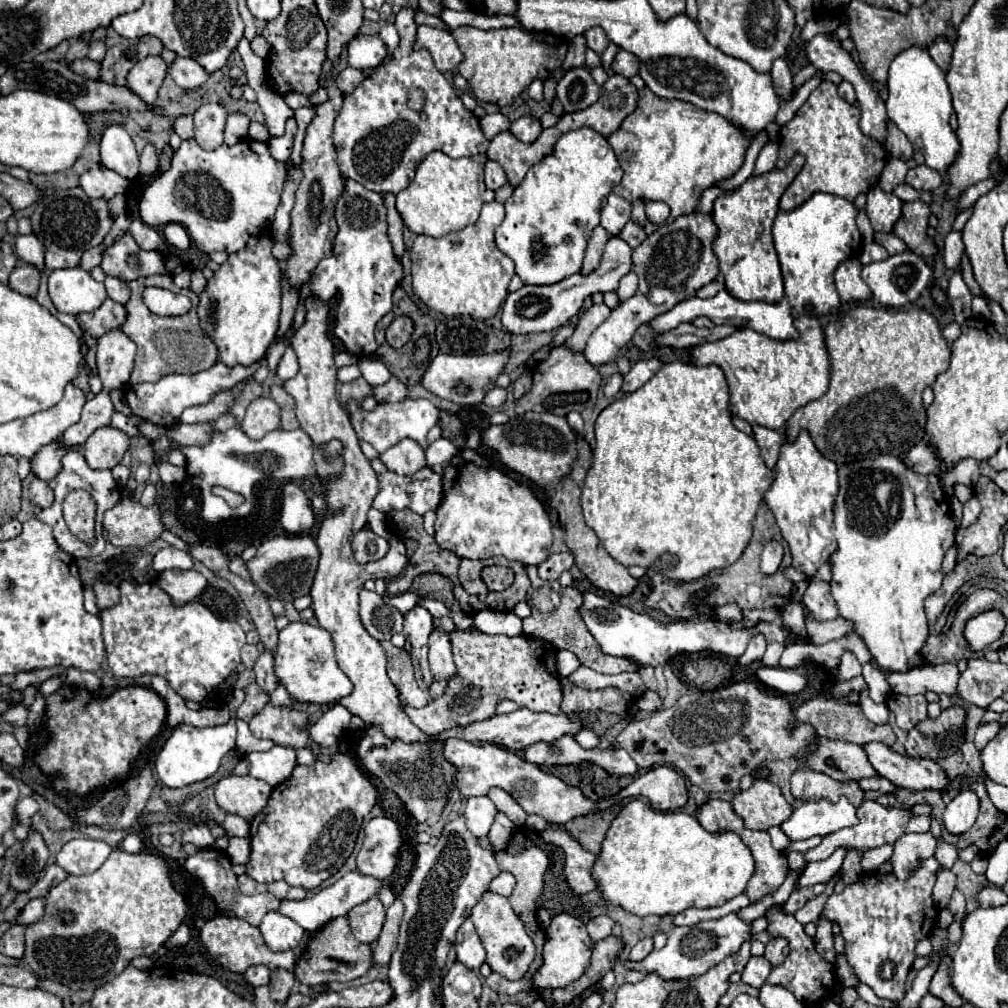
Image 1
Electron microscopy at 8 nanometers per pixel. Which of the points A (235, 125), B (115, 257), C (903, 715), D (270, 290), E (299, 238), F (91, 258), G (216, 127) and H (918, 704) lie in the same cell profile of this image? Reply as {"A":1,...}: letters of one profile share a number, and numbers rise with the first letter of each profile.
{"A":1,"B":2,"C":3,"D":4,"E":5,"F":6,"G":7,"H":3}

